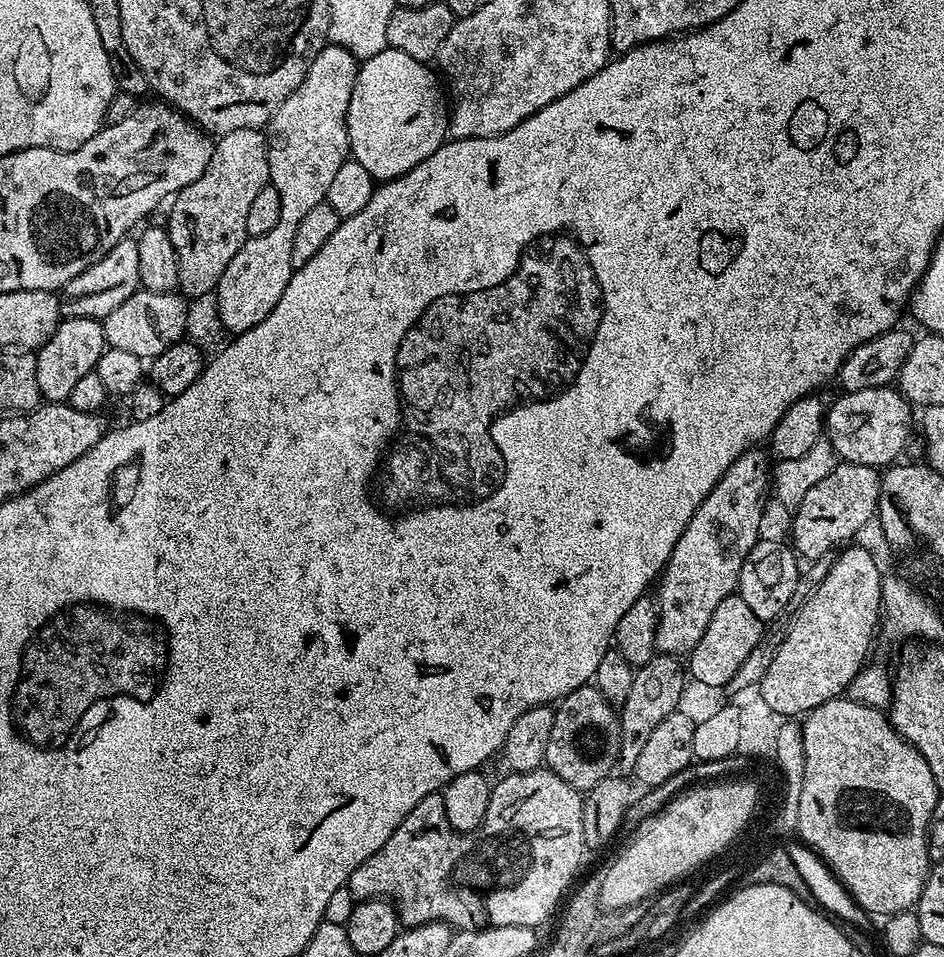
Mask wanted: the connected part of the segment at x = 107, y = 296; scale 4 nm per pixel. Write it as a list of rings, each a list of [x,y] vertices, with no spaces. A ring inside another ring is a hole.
[[[125,238],[119,240],[98,262],[82,270],[78,278],[59,289],[60,314],[64,318],[94,318],[102,322],[110,314],[114,314],[114,310],[118,310],[118,306],[122,306],[126,298],[138,291],[141,291],[138,246],[135,239]]]

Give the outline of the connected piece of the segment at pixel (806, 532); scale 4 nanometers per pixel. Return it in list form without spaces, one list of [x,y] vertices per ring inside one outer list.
[[[838,462],[828,471],[826,478],[822,478],[822,482],[814,482],[814,486],[810,486],[806,498],[802,498],[800,505],[794,509],[791,547],[805,561],[811,562],[848,542],[843,540],[858,535],[871,520],[873,523],[876,516],[880,478],[881,473],[870,466]]]

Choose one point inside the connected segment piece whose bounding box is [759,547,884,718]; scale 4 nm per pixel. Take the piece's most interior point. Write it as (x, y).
(828, 640)

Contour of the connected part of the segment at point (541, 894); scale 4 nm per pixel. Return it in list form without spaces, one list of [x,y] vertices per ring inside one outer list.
[[[547,766],[535,768],[529,772],[512,772],[505,780],[495,781],[492,784],[490,806],[486,806],[486,818],[482,822],[482,826],[472,832],[459,832],[454,830],[454,826],[450,826],[450,822],[446,818],[443,795],[440,792],[435,792],[422,798],[422,802],[418,802],[418,806],[414,806],[414,810],[410,810],[410,814],[406,814],[402,826],[398,826],[398,830],[394,830],[394,834],[390,834],[386,846],[382,846],[382,850],[378,850],[378,854],[370,854],[370,858],[366,858],[366,862],[362,862],[362,866],[358,866],[358,870],[354,870],[354,874],[350,874],[347,888],[355,901],[377,898],[391,900],[396,906],[399,923],[404,928],[417,928],[423,924],[439,922],[447,924],[453,930],[459,930],[459,928],[479,930],[481,928],[497,928],[498,926],[526,926],[539,929],[540,924],[546,923],[551,918],[552,911],[557,907],[556,912],[561,907],[566,896],[564,891],[571,886],[572,879],[575,878],[576,871],[579,870],[580,863],[583,862],[584,855],[586,855],[584,835],[582,834],[583,809],[584,796],[581,792],[574,786],[562,782],[562,778],[558,778],[558,774],[554,774]]]

